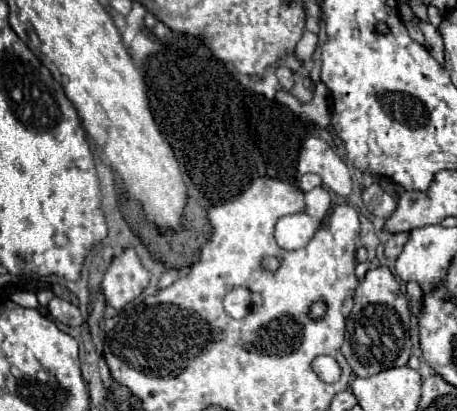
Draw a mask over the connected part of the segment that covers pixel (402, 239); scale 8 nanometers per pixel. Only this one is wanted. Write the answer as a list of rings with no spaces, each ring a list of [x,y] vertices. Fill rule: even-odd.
[[[394,233],[386,243],[384,243],[384,255],[386,259],[396,259],[402,251],[402,243],[406,243],[408,233]]]

